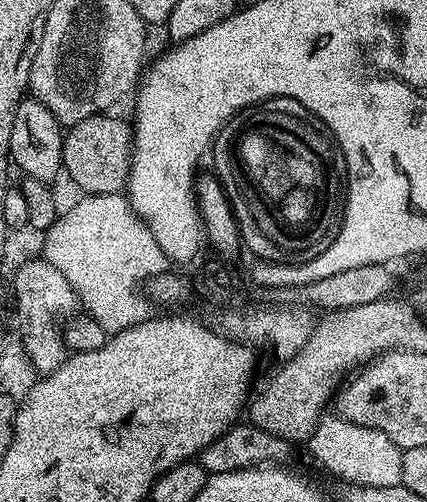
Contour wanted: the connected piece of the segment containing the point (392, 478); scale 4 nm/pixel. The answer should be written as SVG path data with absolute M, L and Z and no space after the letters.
M338 416L320 418L315 431L311 433L309 447L311 454L331 474L343 478L344 483L360 486L398 486L403 481L401 460L403 451L385 432L353 424Z

